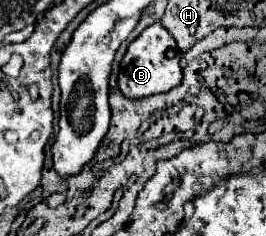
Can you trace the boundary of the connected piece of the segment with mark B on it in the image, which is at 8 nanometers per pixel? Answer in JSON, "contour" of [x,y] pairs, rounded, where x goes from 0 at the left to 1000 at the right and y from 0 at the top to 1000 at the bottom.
{"contour":[[[571,102],[556,110],[474,212],[466,254],[451,271],[451,314],[444,314],[444,381],[496,424],[556,415],[579,398],[609,398],[647,381],[684,347],[684,288],[677,288],[677,246],[669,212],[654,246],[624,237],[624,212],[662,212],[662,169],[624,136],[609,102]]]}

